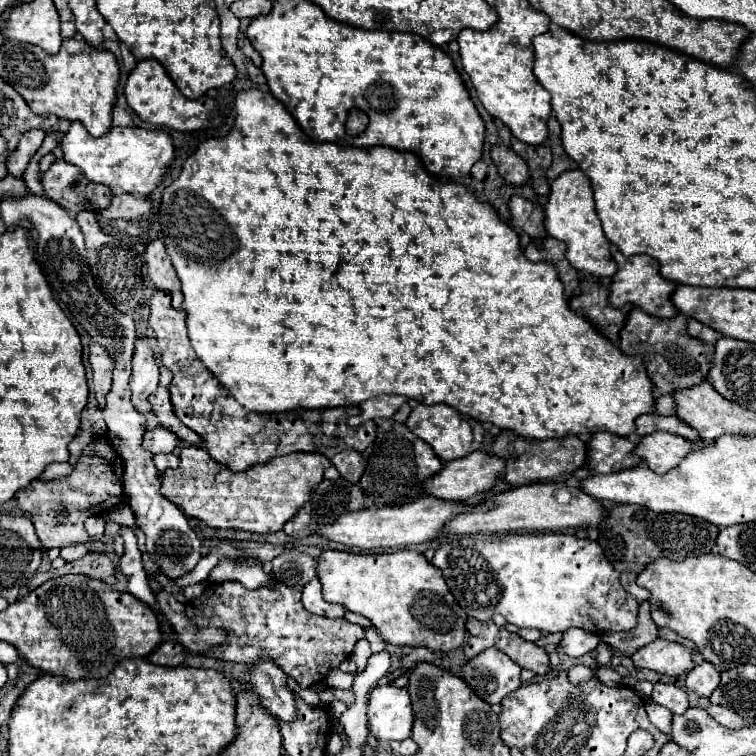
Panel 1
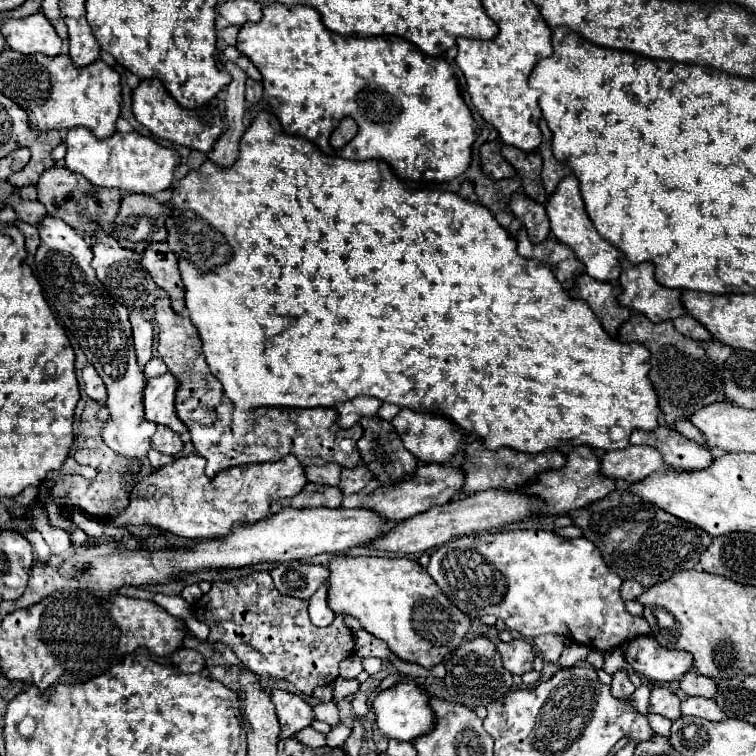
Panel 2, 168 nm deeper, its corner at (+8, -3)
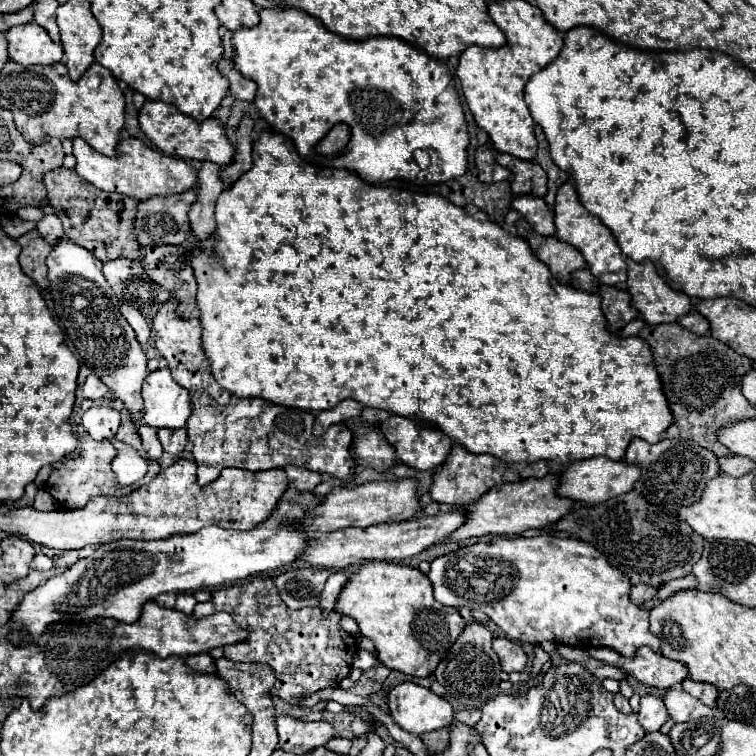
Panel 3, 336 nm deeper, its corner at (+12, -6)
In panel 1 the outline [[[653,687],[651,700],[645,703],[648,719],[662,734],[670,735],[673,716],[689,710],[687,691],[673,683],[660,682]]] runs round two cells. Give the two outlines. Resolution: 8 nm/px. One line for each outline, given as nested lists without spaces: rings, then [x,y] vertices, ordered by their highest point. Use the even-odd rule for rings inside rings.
[[[662,682],[654,684],[653,687],[650,701],[668,708],[675,715],[684,714],[689,710],[688,695],[684,688],[679,688],[673,683]]]
[[[649,701],[645,703],[646,713],[650,723],[657,728],[662,734],[670,735],[673,722],[672,713],[668,708],[655,704],[655,702]]]

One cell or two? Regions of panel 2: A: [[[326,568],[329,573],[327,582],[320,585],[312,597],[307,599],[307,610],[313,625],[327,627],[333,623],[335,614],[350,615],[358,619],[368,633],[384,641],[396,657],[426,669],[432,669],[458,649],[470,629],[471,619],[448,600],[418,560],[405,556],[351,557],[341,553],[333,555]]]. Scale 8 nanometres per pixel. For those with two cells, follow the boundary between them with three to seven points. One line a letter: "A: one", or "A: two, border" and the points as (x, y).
A: two, border (327, 582), (326, 602), (335, 613)

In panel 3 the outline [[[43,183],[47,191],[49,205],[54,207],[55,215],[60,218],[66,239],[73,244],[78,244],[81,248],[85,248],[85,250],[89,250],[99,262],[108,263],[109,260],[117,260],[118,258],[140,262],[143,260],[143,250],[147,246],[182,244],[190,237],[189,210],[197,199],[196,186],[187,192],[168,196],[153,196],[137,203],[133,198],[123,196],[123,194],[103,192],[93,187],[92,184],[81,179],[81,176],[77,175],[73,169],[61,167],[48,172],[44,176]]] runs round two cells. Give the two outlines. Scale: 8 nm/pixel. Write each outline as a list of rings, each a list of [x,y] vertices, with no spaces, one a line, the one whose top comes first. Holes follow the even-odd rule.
[[[63,167],[45,174],[43,183],[49,205],[54,207],[55,215],[60,218],[66,239],[89,250],[99,262],[108,263],[118,258],[143,260],[143,249],[134,233],[136,200],[123,194],[103,192],[81,179],[75,170]]]
[[[197,187],[187,192],[168,196],[153,196],[148,200],[137,203],[137,215],[134,223],[134,233],[143,250],[147,246],[177,245],[185,243],[190,237],[191,225],[189,210],[197,199]]]

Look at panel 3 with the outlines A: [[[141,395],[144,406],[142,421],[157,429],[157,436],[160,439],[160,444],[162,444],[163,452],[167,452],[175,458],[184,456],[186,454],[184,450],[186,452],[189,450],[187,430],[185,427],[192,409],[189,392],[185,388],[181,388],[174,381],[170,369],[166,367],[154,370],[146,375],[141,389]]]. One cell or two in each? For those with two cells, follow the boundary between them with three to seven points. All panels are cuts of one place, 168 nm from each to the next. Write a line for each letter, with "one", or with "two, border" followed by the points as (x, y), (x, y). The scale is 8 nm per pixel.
A: two, border (184, 427), (159, 427), (157, 429)

